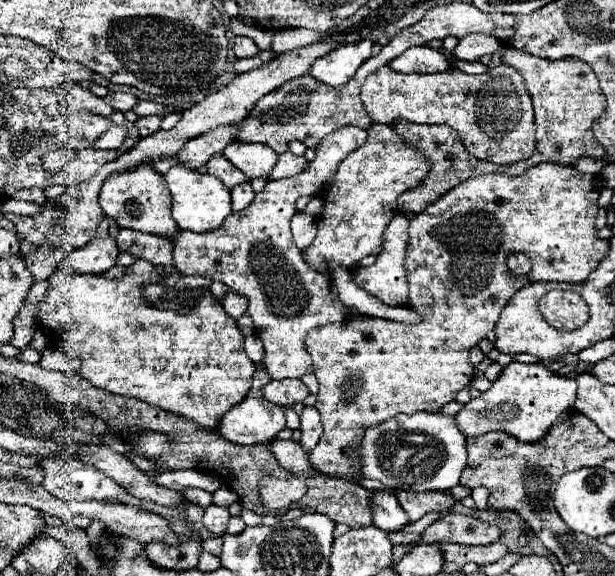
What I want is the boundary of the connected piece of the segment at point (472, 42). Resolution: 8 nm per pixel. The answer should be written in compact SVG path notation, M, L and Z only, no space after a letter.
M465 35L459 39L457 47L453 49L453 55L463 61L479 61L483 55L493 55L501 45L495 37L489 35Z

